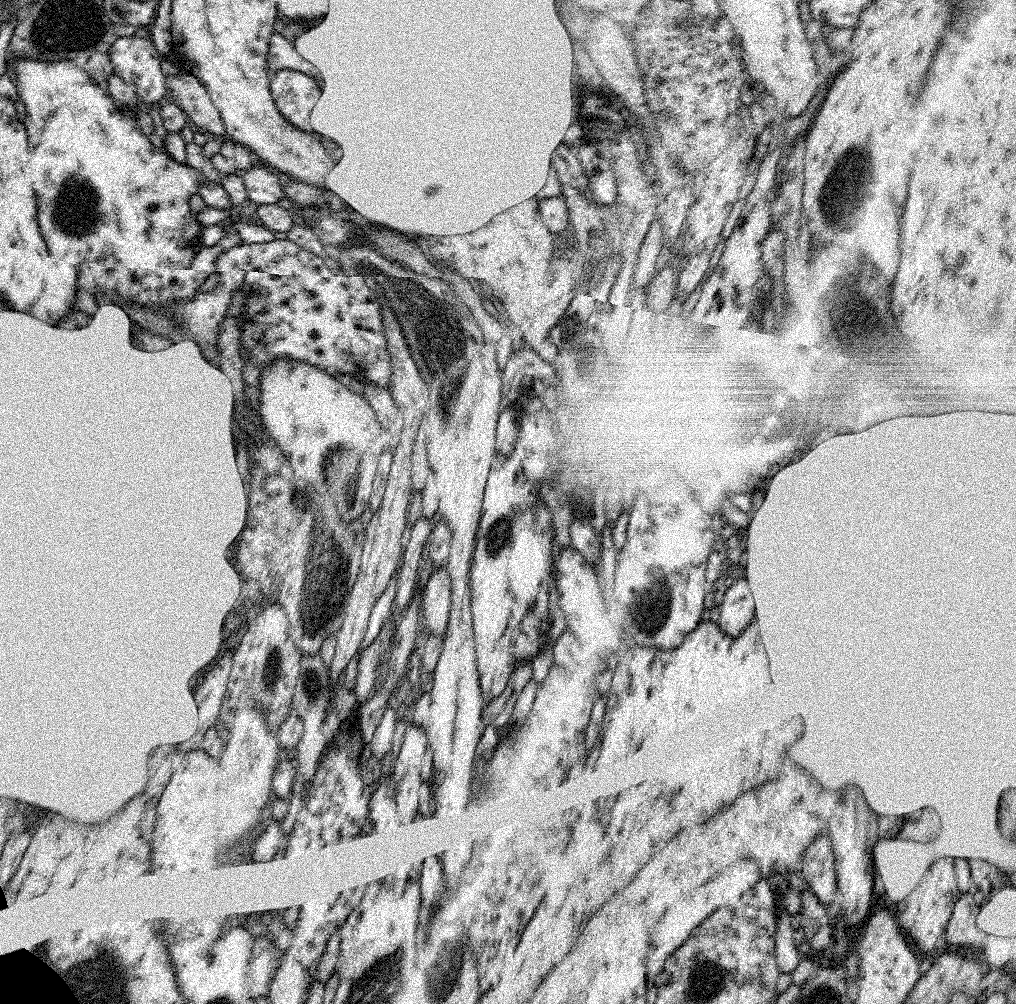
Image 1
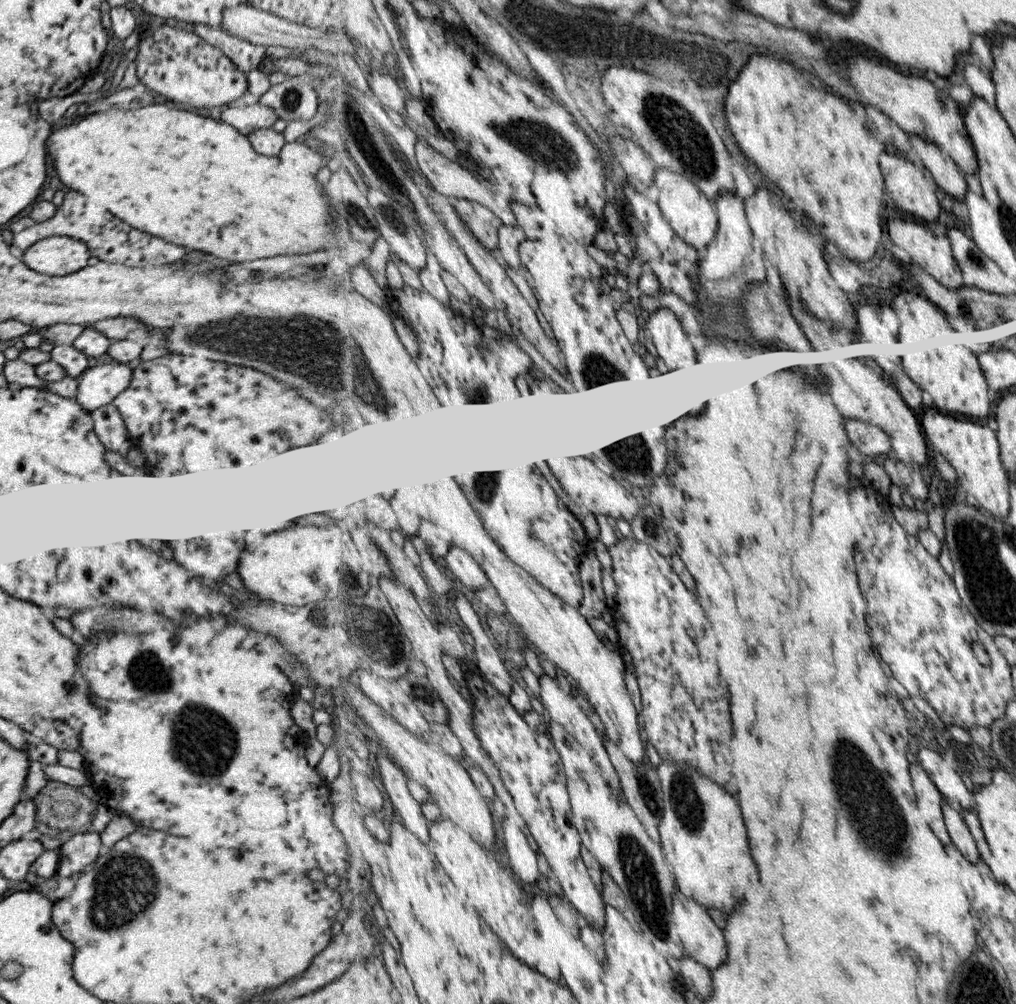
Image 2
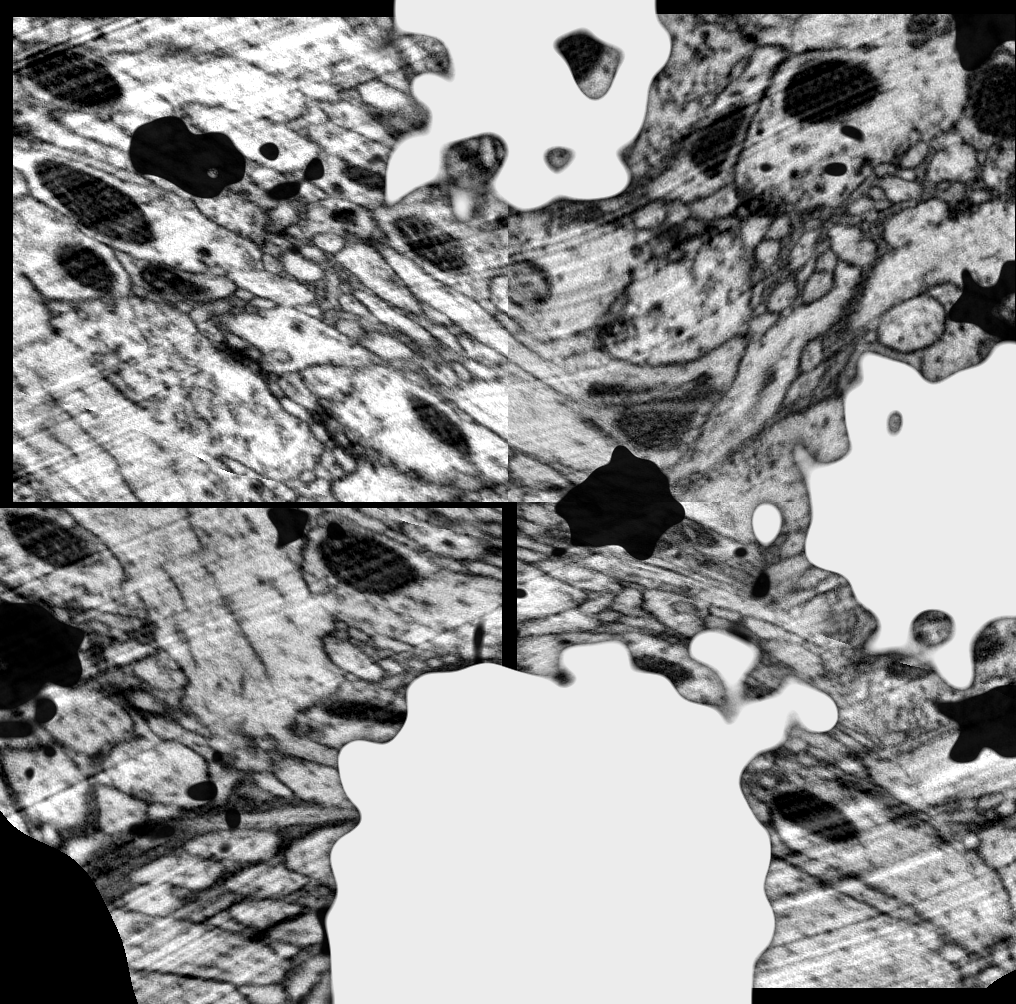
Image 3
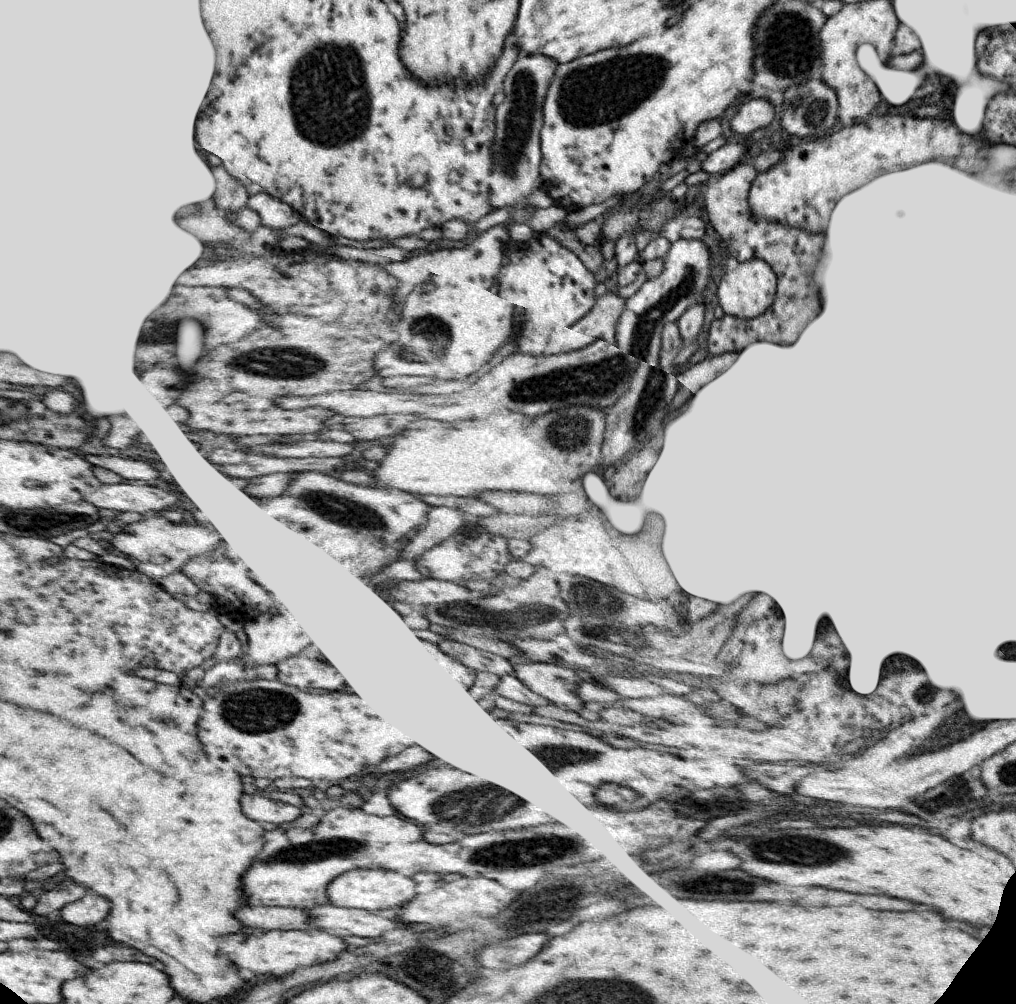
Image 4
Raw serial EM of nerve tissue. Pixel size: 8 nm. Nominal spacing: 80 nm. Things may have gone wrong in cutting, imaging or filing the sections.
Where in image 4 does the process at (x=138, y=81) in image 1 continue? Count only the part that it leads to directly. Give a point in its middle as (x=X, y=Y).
(x=753, y=112)

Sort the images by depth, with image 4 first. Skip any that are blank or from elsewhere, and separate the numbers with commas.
4, 3, 1, 2

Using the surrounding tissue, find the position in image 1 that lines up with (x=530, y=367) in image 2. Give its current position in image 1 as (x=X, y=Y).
(x=583, y=538)

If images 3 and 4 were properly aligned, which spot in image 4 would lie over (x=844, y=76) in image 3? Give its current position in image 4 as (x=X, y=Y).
(x=607, y=74)

